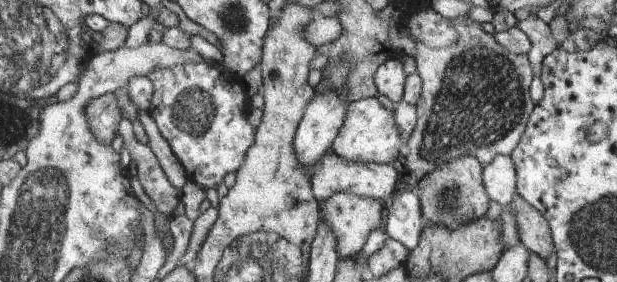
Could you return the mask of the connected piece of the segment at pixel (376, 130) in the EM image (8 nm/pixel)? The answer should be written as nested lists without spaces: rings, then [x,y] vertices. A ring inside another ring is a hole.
[[[378,98],[354,101],[349,106],[345,126],[333,142],[333,150],[344,160],[364,163],[392,164],[405,151],[405,140],[397,125],[395,111],[390,111]]]

